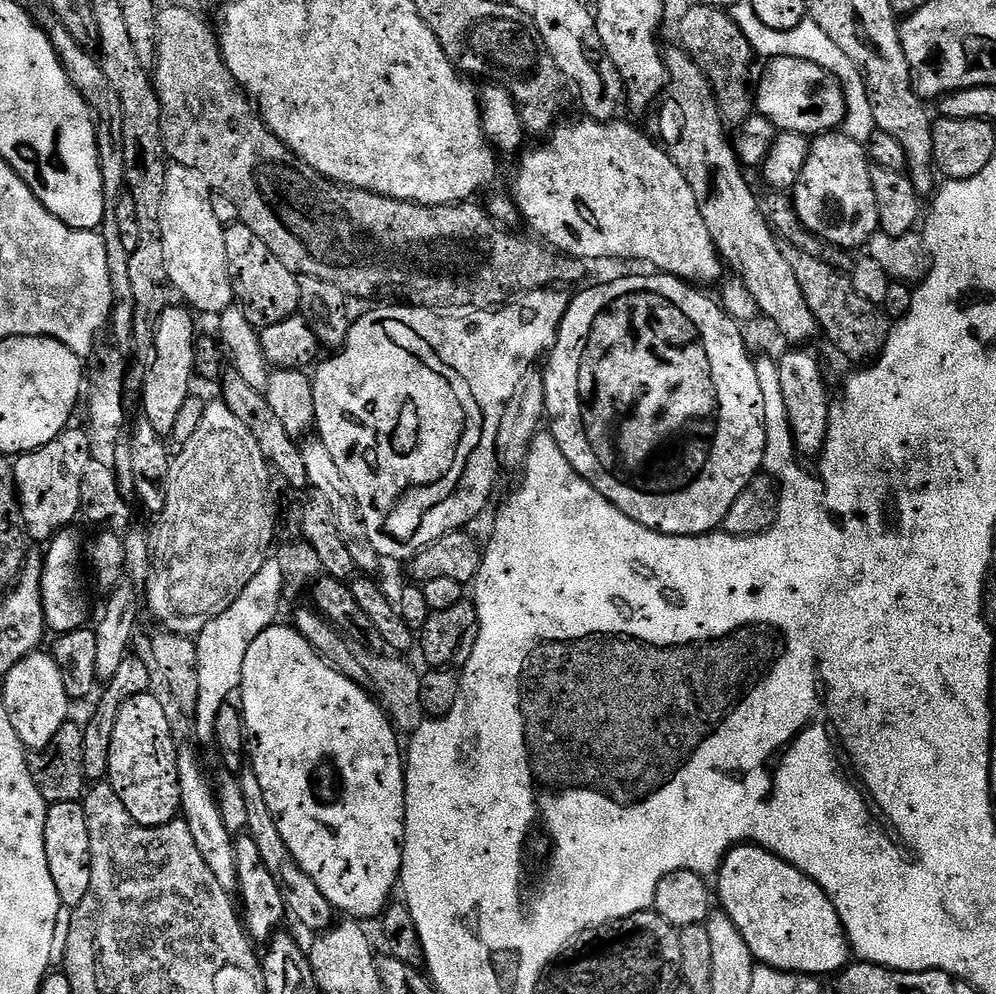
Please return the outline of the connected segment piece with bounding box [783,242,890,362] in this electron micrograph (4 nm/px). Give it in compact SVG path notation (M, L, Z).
M785 243L783 249L790 270L794 270L794 278L798 278L798 286L802 286L802 298L806 298L806 306L810 306L822 336L824 332L825 338L848 360L868 362L879 356L890 331L881 305L862 298L862 294L854 290L854 282L847 271L839 272L834 265L803 252L795 243Z

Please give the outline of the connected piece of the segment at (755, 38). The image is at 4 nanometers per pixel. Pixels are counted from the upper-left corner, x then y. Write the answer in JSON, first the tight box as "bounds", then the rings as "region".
{"bounds":[730,2,878,145],"region":[[[742,2],[738,6],[730,9],[732,21],[746,34],[746,42],[750,42],[753,53],[757,57],[775,58],[785,56],[786,58],[802,58],[806,62],[814,62],[822,66],[840,84],[844,91],[844,107],[846,115],[842,125],[843,135],[849,136],[854,142],[867,145],[868,139],[878,131],[874,122],[874,110],[870,110],[870,98],[866,94],[866,86],[858,66],[850,62],[846,54],[842,54],[842,46],[838,46],[826,35],[826,30],[822,26],[815,24],[811,18],[806,18],[794,30],[770,30],[758,19],[758,14],[754,14],[754,6],[750,2]]]}

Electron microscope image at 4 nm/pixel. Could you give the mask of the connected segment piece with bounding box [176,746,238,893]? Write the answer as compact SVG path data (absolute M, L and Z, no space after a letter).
M184 746L177 747L176 757L178 758L182 819L186 822L190 834L193 835L198 850L202 850L202 858L206 858L206 866L210 866L214 878L218 878L218 882L222 882L222 886L227 892L235 893L237 891L236 879L238 878L236 845L234 836L227 832L226 825L222 820L217 800L217 789L214 787L213 781L208 781L208 776L204 773L204 768L200 765L200 760L196 757L194 749L184 748Z

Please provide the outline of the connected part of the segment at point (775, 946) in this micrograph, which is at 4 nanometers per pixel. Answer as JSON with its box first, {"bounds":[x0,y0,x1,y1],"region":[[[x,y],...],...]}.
{"bounds":[714,842,850,978],"region":[[[751,842],[731,848],[715,873],[714,892],[718,897],[719,907],[734,922],[734,926],[738,926],[738,934],[746,938],[746,946],[750,946],[752,959],[761,965],[776,968],[779,972],[799,972],[817,978],[828,975],[831,977],[848,967],[850,945],[848,935],[838,918],[838,910],[830,902],[822,886],[818,886],[818,882],[814,882],[809,876],[802,874],[802,870],[787,864],[774,853]]]}

